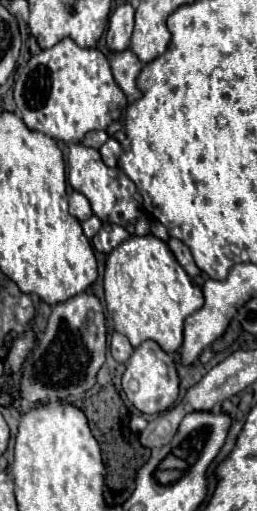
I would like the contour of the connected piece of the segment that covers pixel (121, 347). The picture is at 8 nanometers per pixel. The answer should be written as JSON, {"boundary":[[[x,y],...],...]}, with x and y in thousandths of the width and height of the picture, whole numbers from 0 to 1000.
{"boundary":[[[455,648],[432,656],[432,695],[463,710],[494,710],[502,699],[518,695],[518,679],[510,679],[502,663]]]}

